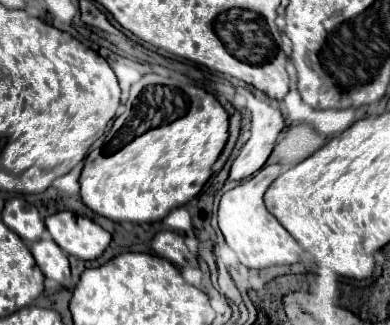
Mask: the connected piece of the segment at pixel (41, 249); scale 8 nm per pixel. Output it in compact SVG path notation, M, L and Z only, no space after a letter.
M50 238L38 240L36 244L32 244L30 252L32 252L36 264L40 266L40 270L46 274L46 278L64 282L70 276L68 258L64 256L62 248L58 248L58 244L54 244L54 240L50 240Z

